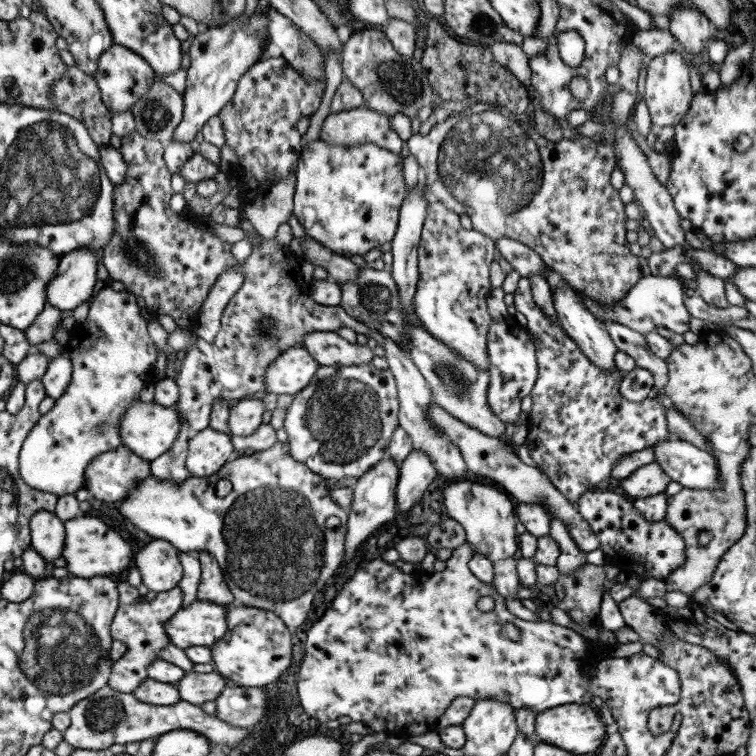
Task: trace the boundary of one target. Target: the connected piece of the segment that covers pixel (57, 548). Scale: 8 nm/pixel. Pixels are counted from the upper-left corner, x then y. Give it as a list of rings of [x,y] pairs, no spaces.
[[[37,510],[29,520],[30,546],[37,554],[43,557],[43,560],[49,568],[51,567],[52,560],[61,556],[64,530],[63,522],[59,521],[55,517],[55,514],[45,512],[45,510]]]

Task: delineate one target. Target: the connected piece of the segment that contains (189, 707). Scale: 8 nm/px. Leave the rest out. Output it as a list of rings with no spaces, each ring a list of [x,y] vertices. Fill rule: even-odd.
[[[108,685],[79,700],[67,714],[69,714],[69,726],[62,732],[62,740],[73,749],[101,750],[110,744],[139,743],[179,729],[193,730],[212,744],[233,749],[251,733],[251,727],[233,728],[221,722],[219,717],[205,714],[198,705],[178,700],[175,704],[155,706],[137,700],[131,693],[117,692]]]

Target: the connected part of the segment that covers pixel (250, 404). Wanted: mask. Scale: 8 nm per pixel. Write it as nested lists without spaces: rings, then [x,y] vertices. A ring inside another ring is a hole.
[[[245,398],[229,406],[228,434],[231,436],[250,435],[261,424],[261,413],[264,407],[261,399]]]

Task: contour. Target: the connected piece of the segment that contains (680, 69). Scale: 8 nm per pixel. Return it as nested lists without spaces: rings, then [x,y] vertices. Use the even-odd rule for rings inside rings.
[[[667,52],[650,58],[646,64],[643,97],[640,99],[647,106],[651,125],[656,130],[663,126],[675,125],[685,116],[692,100],[689,88],[687,64],[678,52]]]

